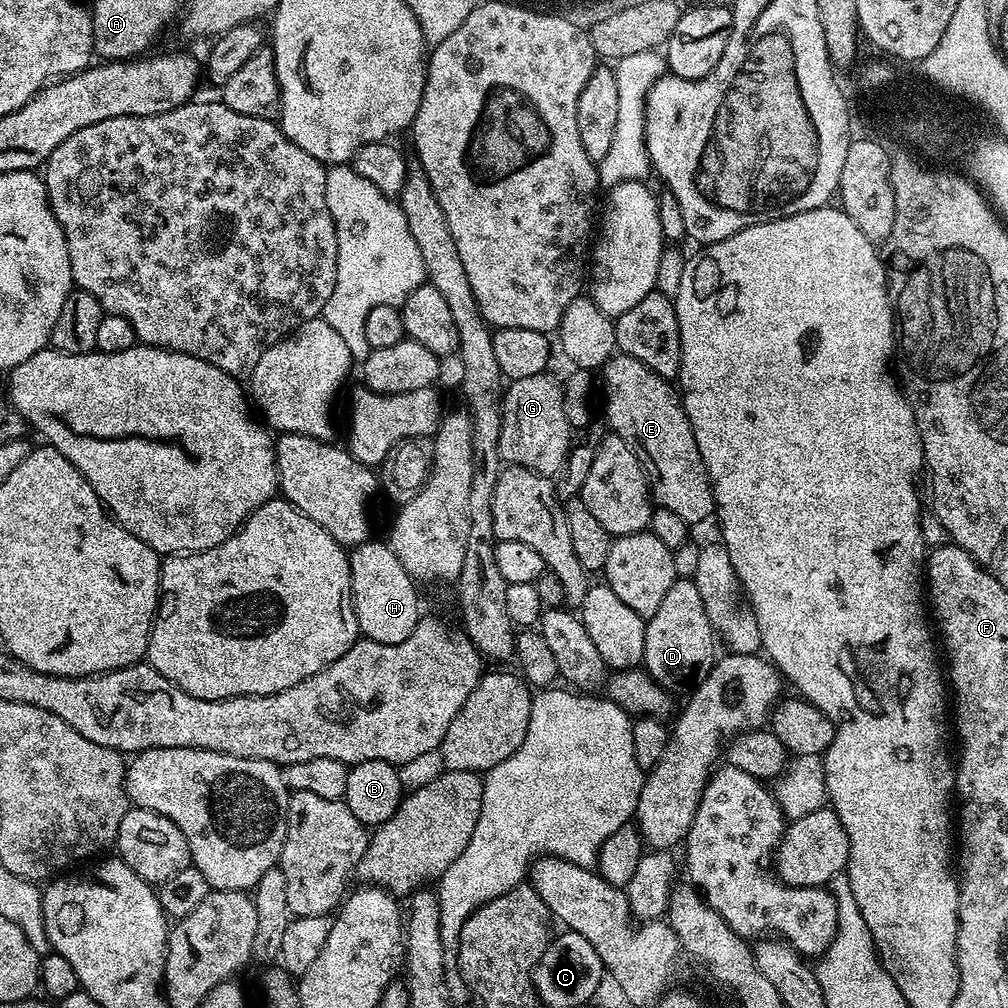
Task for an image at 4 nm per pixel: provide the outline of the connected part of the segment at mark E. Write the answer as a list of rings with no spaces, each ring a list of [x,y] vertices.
[[[623,354],[613,355],[602,369],[604,375],[604,416],[611,435],[622,438],[638,458],[648,477],[650,496],[659,507],[678,514],[690,526],[703,522],[716,510],[716,499],[708,471],[698,454],[694,430],[690,430],[688,415],[680,393],[665,377],[650,366]]]

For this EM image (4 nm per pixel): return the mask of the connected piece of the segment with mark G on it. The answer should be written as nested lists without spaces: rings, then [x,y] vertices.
[[[551,371],[518,378],[503,389],[498,450],[505,465],[529,468],[549,478],[555,477],[574,439],[574,429],[566,418],[564,385]]]

